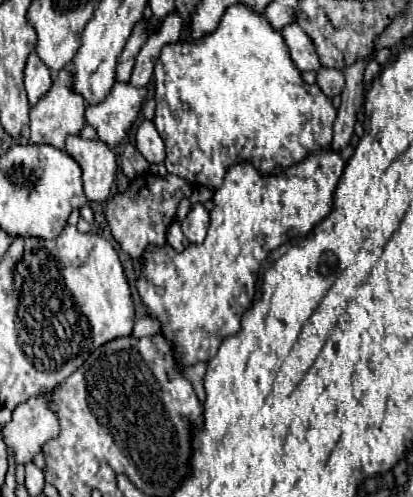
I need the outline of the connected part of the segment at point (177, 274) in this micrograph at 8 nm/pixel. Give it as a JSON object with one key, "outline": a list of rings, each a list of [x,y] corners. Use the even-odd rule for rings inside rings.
{"outline":[[[319,148],[299,164],[293,164],[281,174],[271,176],[263,176],[251,162],[237,163],[227,170],[223,186],[215,190],[211,224],[203,244],[189,244],[179,254],[175,254],[175,250],[165,244],[163,248],[151,248],[145,254],[145,266],[141,268],[137,280],[139,296],[145,302],[149,314],[163,322],[163,336],[171,346],[175,344],[181,350],[183,364],[211,360],[217,354],[221,342],[241,330],[241,316],[251,306],[255,296],[261,262],[271,254],[271,250],[279,248],[287,240],[307,236],[331,212],[331,192],[335,190],[343,168],[345,162],[333,148]],[[229,200],[237,200],[237,206],[229,206]]]}

